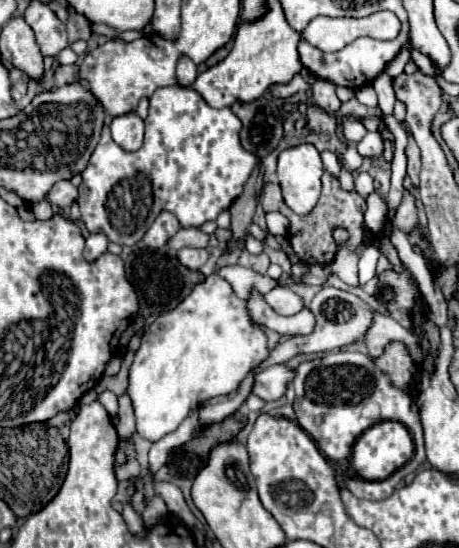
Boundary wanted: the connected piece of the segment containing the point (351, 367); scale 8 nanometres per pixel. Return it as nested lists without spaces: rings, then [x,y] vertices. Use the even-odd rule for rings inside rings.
[[[340,350],[340,352],[330,352],[320,360],[304,362],[296,370],[294,388],[296,388],[294,412],[298,416],[298,424],[314,438],[322,454],[330,458],[332,462],[346,462],[350,458],[350,448],[360,436],[360,432],[364,432],[366,428],[382,420],[402,422],[410,430],[414,444],[418,448],[414,458],[408,460],[402,468],[398,468],[386,480],[366,482],[352,476],[348,480],[348,490],[354,496],[366,498],[366,500],[384,500],[394,492],[394,488],[404,476],[418,470],[426,462],[422,426],[420,426],[420,414],[418,414],[416,402],[404,390],[394,388],[390,380],[378,370],[378,366],[374,364],[370,356],[360,354],[360,352]]]

